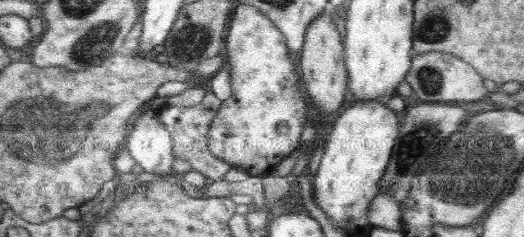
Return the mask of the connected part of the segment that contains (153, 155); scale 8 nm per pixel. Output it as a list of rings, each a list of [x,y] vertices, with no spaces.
[[[154,110],[132,124],[125,145],[129,156],[144,172],[166,178],[173,175],[173,141],[156,119]]]

